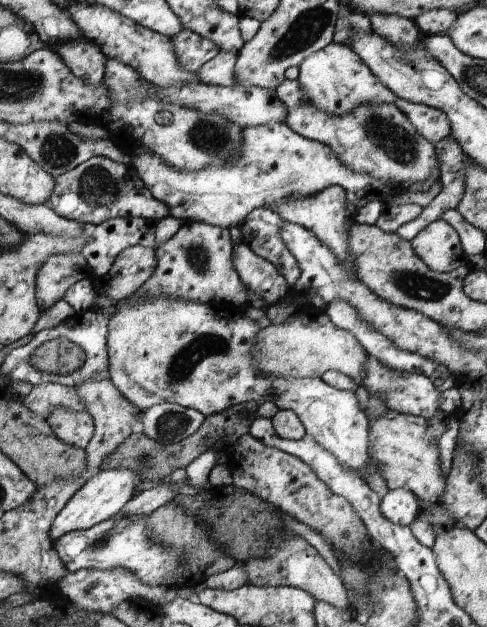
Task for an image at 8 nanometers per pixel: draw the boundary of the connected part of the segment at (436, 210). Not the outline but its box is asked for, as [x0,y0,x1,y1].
[396,135,471,241]

